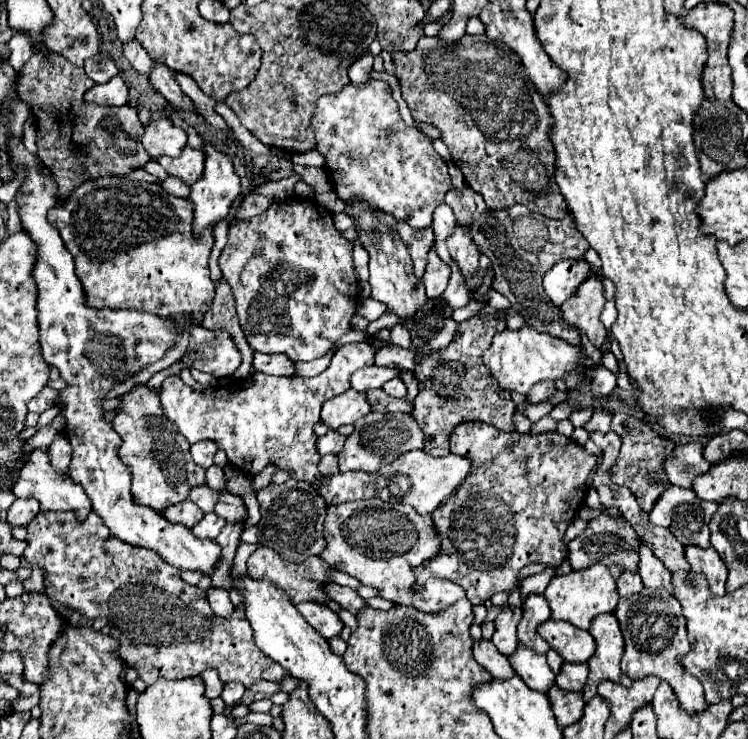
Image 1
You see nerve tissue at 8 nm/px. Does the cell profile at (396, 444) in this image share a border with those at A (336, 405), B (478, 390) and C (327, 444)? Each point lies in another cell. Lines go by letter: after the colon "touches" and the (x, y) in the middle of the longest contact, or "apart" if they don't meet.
A: touches (362, 416)
B: touches (421, 429)
C: touches (343, 446)

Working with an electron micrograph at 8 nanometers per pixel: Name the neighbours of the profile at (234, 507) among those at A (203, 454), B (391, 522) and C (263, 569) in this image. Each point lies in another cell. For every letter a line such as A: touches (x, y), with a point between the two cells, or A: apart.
A: apart
B: apart
C: apart

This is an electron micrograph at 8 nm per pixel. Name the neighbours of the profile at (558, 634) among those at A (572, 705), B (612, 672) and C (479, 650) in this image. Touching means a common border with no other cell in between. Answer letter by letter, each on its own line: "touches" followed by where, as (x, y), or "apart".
A: apart
B: touches (595, 645)
C: apart

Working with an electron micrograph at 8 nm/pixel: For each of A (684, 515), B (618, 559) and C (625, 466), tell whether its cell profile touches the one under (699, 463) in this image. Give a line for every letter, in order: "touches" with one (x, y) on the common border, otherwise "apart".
A: touches (681, 486)
B: apart
C: touches (663, 467)

